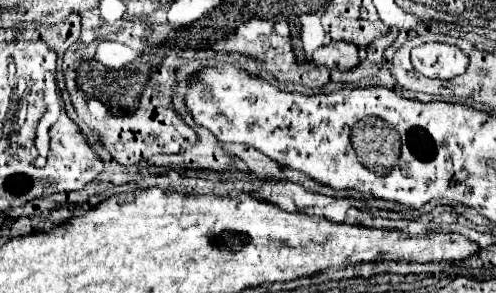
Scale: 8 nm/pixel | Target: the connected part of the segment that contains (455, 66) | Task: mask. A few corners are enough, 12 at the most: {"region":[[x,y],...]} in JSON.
{"region":[[449,44],[411,50],[415,70],[429,78],[453,78],[467,56]]}

